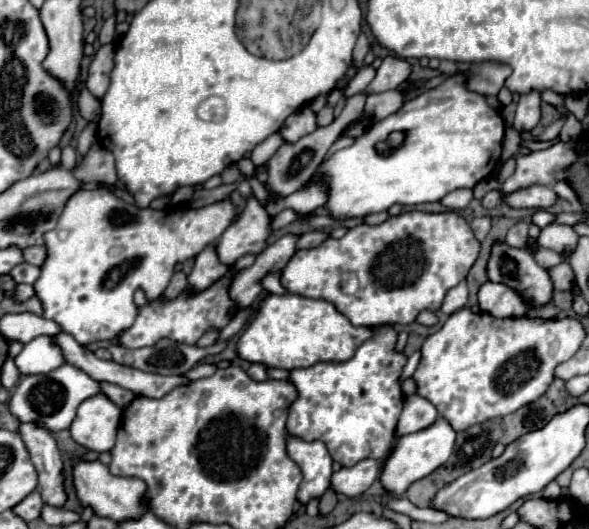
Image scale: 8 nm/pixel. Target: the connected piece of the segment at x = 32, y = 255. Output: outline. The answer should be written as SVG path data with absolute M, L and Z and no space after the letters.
M28 247L22 251L24 261L30 265L42 265L46 259L46 249L44 247Z

